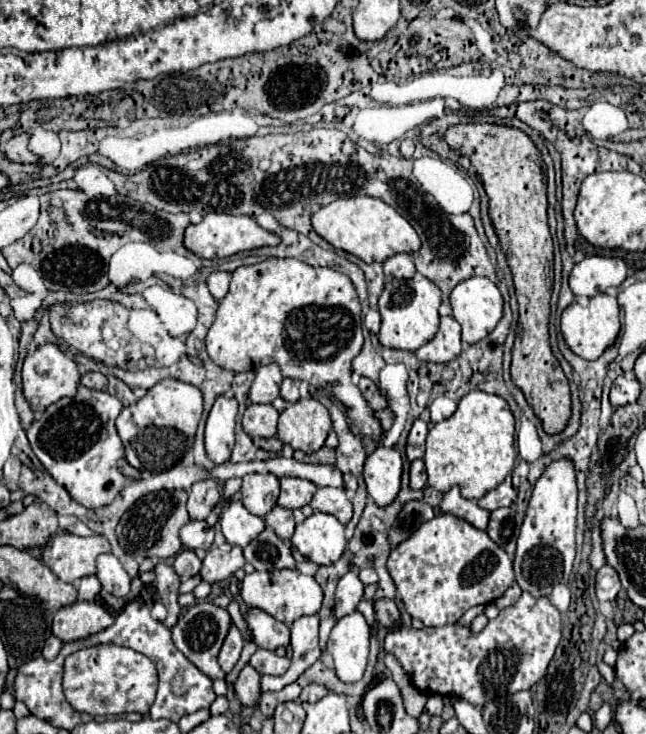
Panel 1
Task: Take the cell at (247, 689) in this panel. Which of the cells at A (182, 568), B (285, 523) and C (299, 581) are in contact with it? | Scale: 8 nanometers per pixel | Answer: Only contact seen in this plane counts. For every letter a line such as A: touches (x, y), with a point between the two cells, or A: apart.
A: apart
B: apart
C: apart

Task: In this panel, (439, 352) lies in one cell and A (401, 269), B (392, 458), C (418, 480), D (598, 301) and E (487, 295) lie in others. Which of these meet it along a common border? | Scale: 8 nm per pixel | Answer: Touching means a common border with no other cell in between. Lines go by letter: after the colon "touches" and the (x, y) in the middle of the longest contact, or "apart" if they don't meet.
A: apart
B: apart
C: apart
D: apart
E: touches (460, 328)

